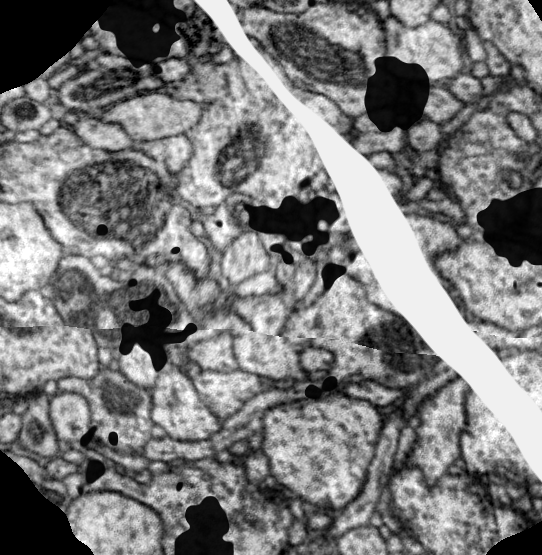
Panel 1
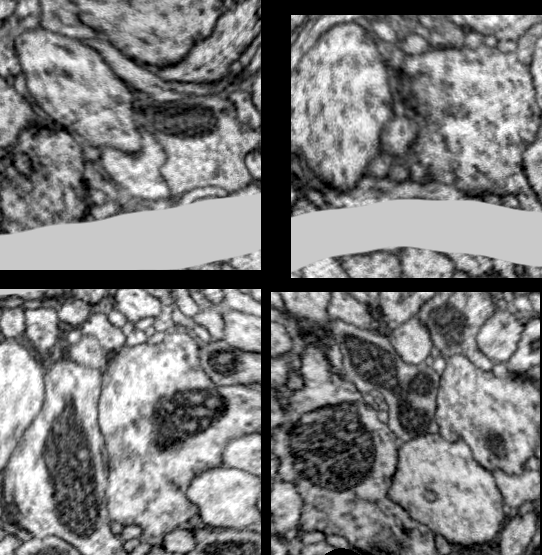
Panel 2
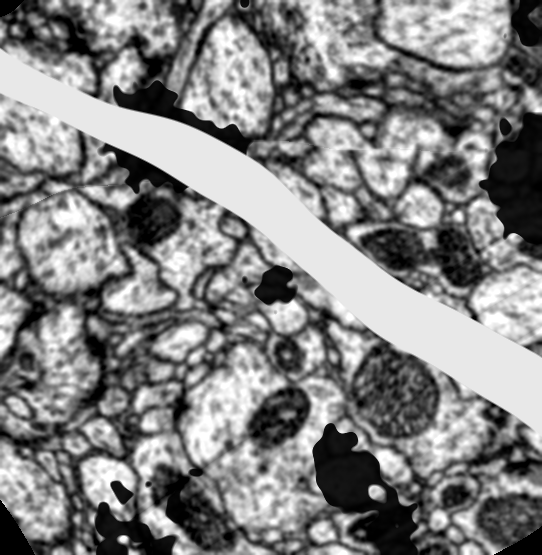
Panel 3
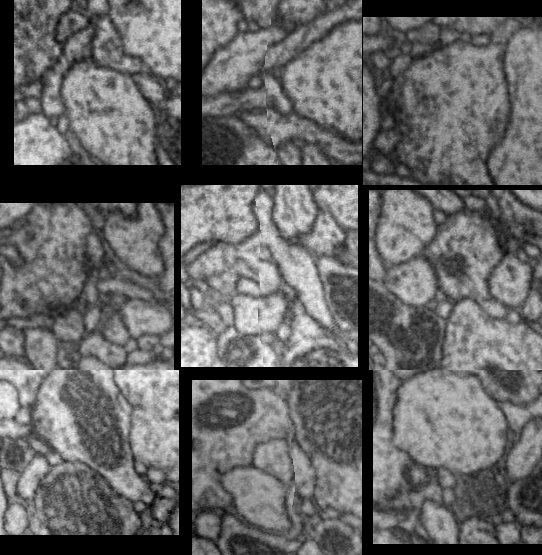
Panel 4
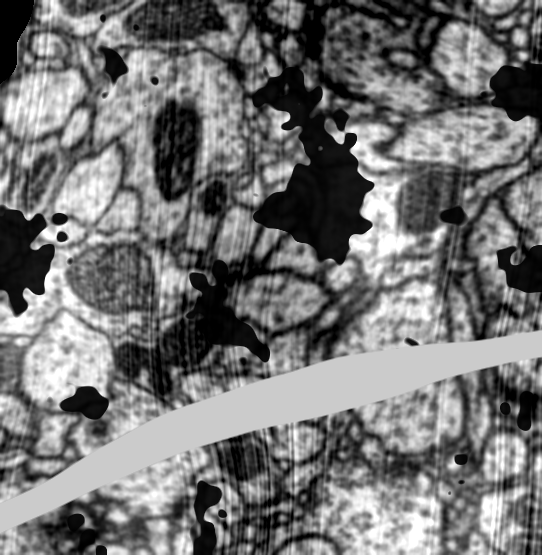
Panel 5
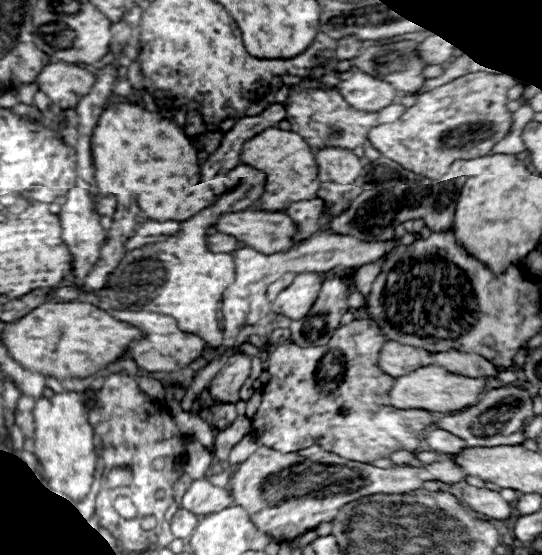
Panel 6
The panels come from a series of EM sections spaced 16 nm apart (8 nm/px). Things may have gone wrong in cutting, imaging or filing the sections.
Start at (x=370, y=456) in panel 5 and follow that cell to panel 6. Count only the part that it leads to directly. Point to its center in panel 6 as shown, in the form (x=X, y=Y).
(x=195, y=126)

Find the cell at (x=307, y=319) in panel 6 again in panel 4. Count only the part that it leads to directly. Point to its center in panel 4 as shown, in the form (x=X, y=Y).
(x=242, y=355)

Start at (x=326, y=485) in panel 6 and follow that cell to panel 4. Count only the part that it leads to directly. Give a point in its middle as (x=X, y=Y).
(x=78, y=412)

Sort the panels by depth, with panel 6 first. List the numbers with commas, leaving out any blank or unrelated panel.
6, 4, 3, 1, 2, 5

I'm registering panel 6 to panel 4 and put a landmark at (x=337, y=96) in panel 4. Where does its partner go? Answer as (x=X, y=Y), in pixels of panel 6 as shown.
(x=152, y=182)

